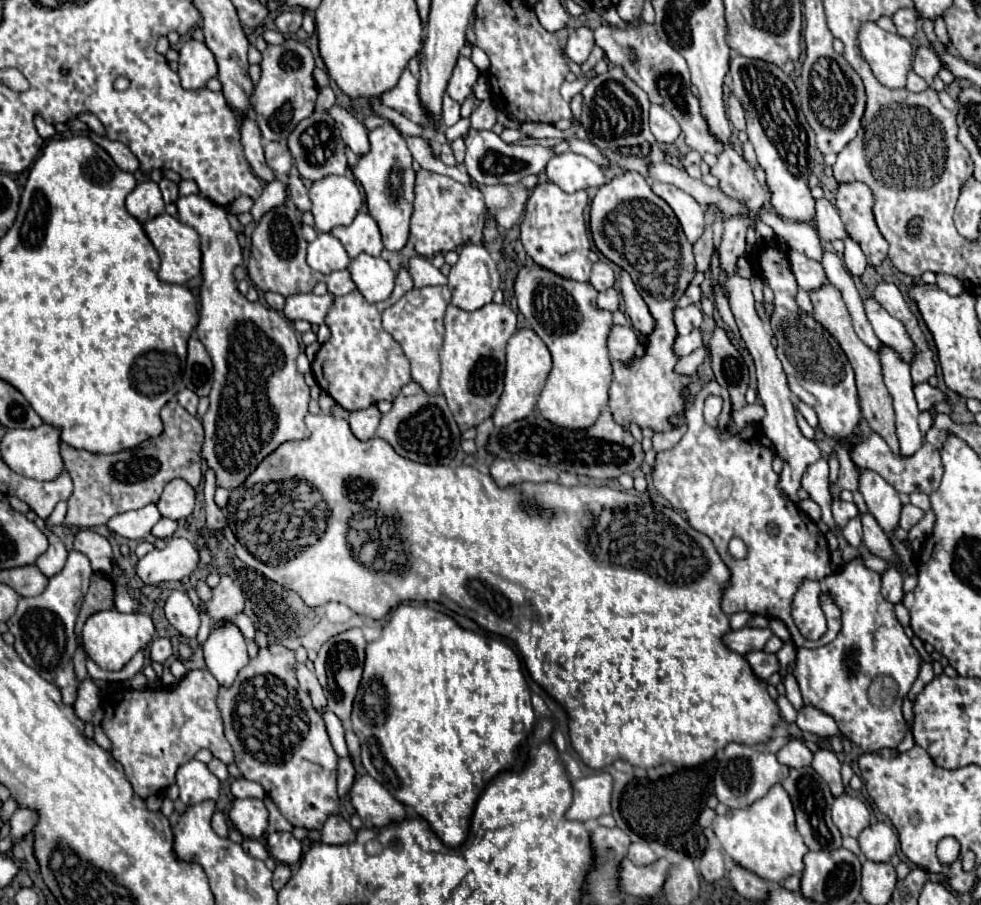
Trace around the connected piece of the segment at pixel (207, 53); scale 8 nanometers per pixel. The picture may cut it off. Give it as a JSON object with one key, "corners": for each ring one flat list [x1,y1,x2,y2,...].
{"corners":[[188,39,180,49,178,75,182,79,184,89,202,89,208,83,208,79,218,75,212,51,202,41]]}

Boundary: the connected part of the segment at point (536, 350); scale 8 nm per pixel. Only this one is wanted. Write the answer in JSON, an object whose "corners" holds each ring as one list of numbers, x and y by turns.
{"corners":[[522,329,514,333,506,345,506,375,504,375,504,391,496,403,496,409,492,413,492,421,496,427,506,427,514,421,520,421,522,417,528,417,536,401,540,397,542,385,546,381,546,375,550,371,552,357,542,339,532,329]]}

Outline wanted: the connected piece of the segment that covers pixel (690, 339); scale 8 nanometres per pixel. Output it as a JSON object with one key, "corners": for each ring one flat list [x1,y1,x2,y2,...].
{"corners":[[694,329,690,335,678,335,676,337,674,351,678,353,678,357,684,357,684,355,690,355,700,345,702,345,702,331]]}

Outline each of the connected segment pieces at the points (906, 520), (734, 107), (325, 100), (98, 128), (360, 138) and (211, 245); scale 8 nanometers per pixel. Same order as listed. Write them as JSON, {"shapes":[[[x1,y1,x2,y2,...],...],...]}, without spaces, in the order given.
{"shapes":[[[906,503,906,505,902,505,902,513,900,513,900,527,904,529,904,531,908,531,910,527,914,527,920,519,924,517,924,511,922,509,918,509,916,505,912,505,912,503]],[[730,95,730,99,728,99,728,119,730,119,730,123,732,123,738,131,746,131,744,109,742,109,740,101,738,101,734,95]],[[328,86,319,88,316,100,315,110,319,112,327,112,336,102,336,95,333,89]],[[83,113,78,117,82,122,86,123,88,127,100,136,106,136,105,129,99,119,90,113]],[[334,105,328,115,336,121,336,125,340,127,342,139,344,143,354,151,356,157,362,157,370,151,370,141,368,141,368,129,364,127,362,119,354,117,352,111]],[[198,195,180,197,176,207,178,221,196,229,202,243,200,321,196,335,214,363,210,409,202,417,202,457,216,473,216,487,232,491,282,443,310,437,304,423,310,387,296,369,300,343,288,319,270,307,250,303,238,291,234,269,242,265,242,249,226,219,226,209]]]}

